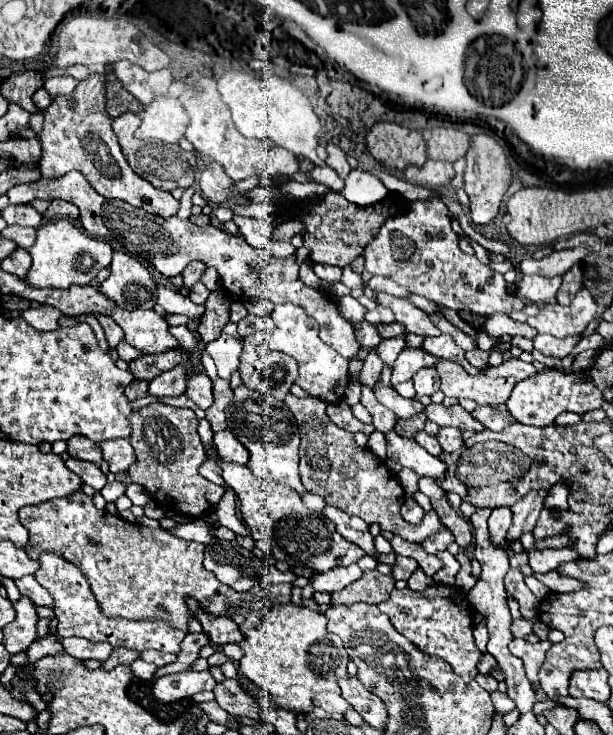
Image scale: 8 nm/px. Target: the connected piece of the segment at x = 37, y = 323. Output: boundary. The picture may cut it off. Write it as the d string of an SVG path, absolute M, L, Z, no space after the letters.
M40 305L38 309L26 309L22 317L38 331L54 331L60 327L60 319L64 317L60 311L48 305Z

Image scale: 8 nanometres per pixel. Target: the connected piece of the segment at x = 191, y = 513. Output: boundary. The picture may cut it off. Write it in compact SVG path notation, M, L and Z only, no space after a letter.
M152 403L132 411L132 447L136 451L136 463L128 475L132 483L142 485L150 497L164 509L182 513L188 517L202 517L212 511L224 495L224 489L204 479L198 469L206 461L206 451L196 431L198 419L192 409L178 409L164 403Z

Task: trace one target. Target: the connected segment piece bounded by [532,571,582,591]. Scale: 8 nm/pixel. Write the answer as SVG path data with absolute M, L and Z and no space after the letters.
M550 571L550 573L532 573L538 581L542 581L550 591L574 591L574 589L578 589L578 587L582 587L580 585L580 581L574 581L574 579L570 579L570 577L562 577L562 575L558 575L556 571Z

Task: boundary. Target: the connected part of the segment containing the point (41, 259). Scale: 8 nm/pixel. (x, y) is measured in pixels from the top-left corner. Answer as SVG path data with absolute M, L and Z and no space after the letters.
M70 219L46 221L40 225L36 231L36 241L28 251L34 261L26 283L34 287L68 289L70 285L90 285L94 283L98 271L108 267L112 259L112 247L108 241L90 237L86 231L80 231Z

